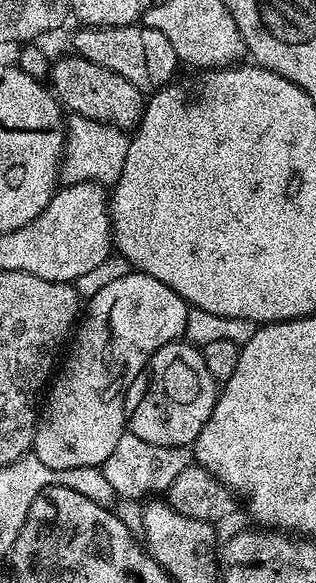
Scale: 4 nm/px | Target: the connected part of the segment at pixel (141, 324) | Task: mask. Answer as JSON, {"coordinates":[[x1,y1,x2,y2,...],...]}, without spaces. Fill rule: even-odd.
{"coordinates":[[139,272,112,280,89,299,66,370,53,381,46,410,36,423,32,450,42,464,53,473,104,464,126,433,125,394,145,373,155,351,183,335,189,309,166,284]]}

